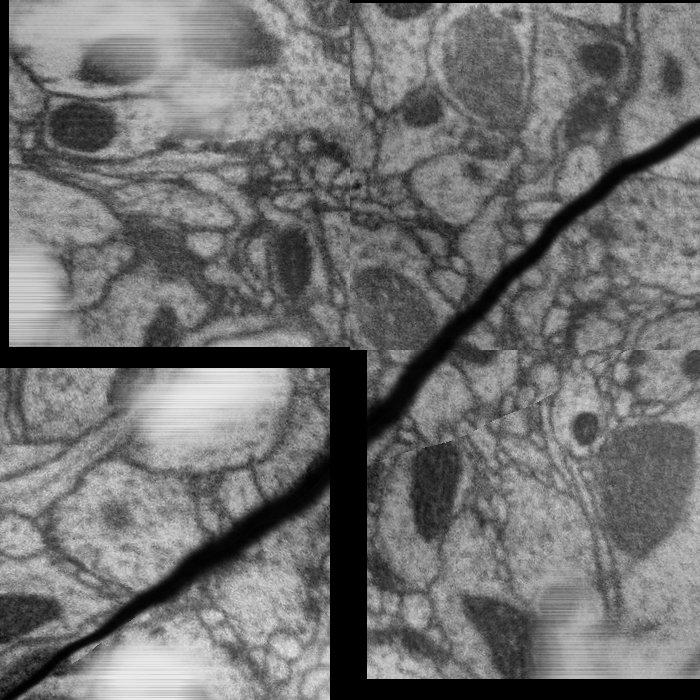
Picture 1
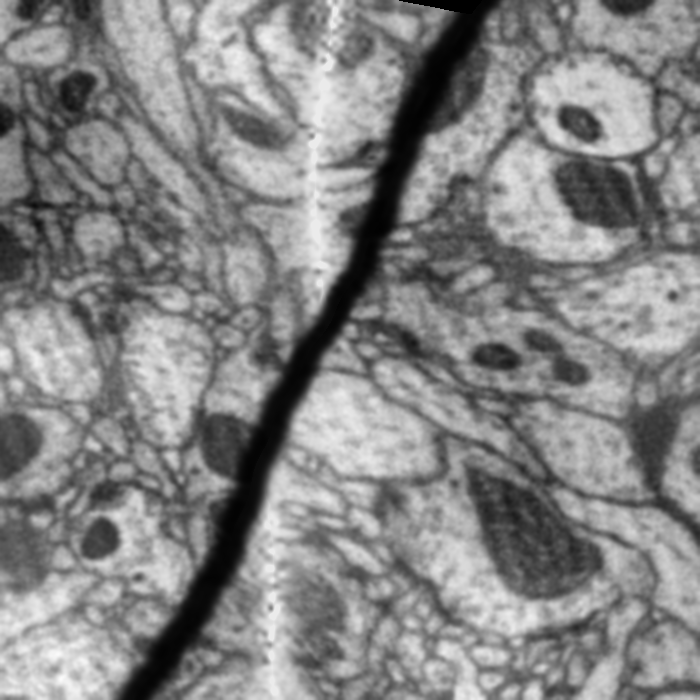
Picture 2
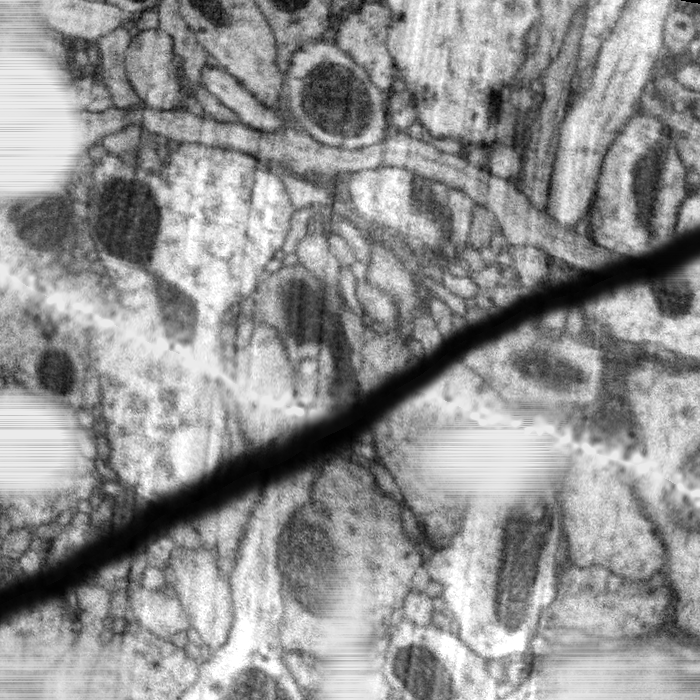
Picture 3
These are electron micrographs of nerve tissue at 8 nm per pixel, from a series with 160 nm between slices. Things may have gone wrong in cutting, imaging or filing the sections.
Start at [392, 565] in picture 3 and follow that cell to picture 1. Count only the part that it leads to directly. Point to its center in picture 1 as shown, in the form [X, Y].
[252, 598]

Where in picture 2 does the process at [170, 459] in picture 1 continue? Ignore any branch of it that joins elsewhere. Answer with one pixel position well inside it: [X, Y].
[346, 421]

